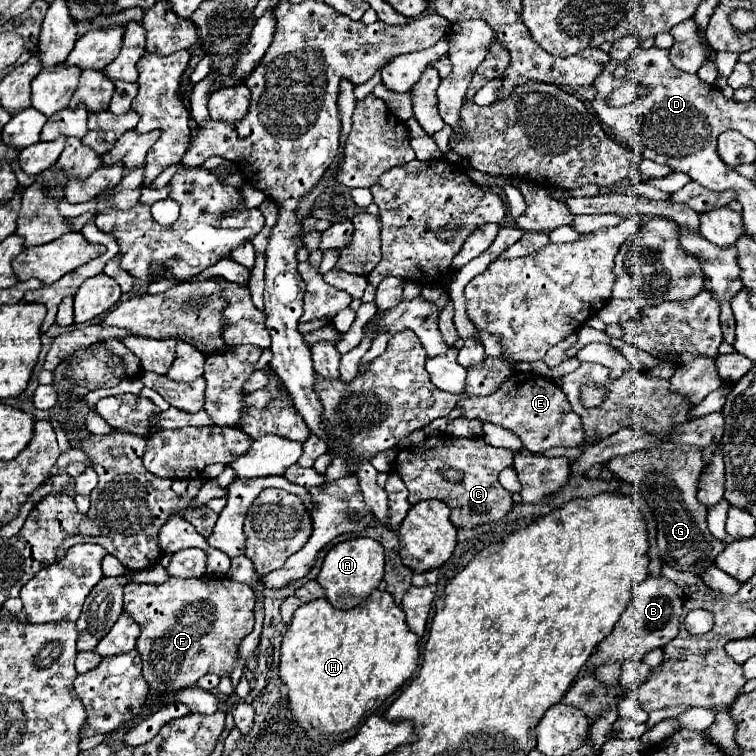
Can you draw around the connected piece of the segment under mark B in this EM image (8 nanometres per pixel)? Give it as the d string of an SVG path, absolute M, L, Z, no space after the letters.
M662 575L648 577L646 581L642 581L634 589L628 607L624 609L620 621L614 625L614 631L598 645L598 651L590 657L590 661L588 661L590 669L598 667L606 659L614 659L620 663L624 663L628 659L640 661L650 649L664 647L670 639L674 639L678 635L680 615L682 615L682 599L684 599L684 589Z

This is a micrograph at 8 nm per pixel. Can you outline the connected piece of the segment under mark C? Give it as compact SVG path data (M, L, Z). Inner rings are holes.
M434 435L426 437L420 445L402 449L396 457L396 473L406 483L410 495L408 501L414 505L424 499L440 499L450 507L450 519L458 529L472 529L484 523L498 521L512 511L512 495L506 491L500 481L498 473L512 465L514 453L510 449L496 449L486 445L484 439L456 439L448 435ZM454 469L462 477L458 483L450 483L444 479L442 471Z

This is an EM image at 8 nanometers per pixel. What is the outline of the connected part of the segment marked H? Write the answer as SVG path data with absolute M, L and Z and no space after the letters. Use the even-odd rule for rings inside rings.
M374 589L360 609L336 611L328 599L314 599L298 607L280 647L278 675L288 687L288 701L298 725L320 742L333 734L358 727L372 711L396 693L418 667L418 635L410 631L404 611L394 603L388 591Z

